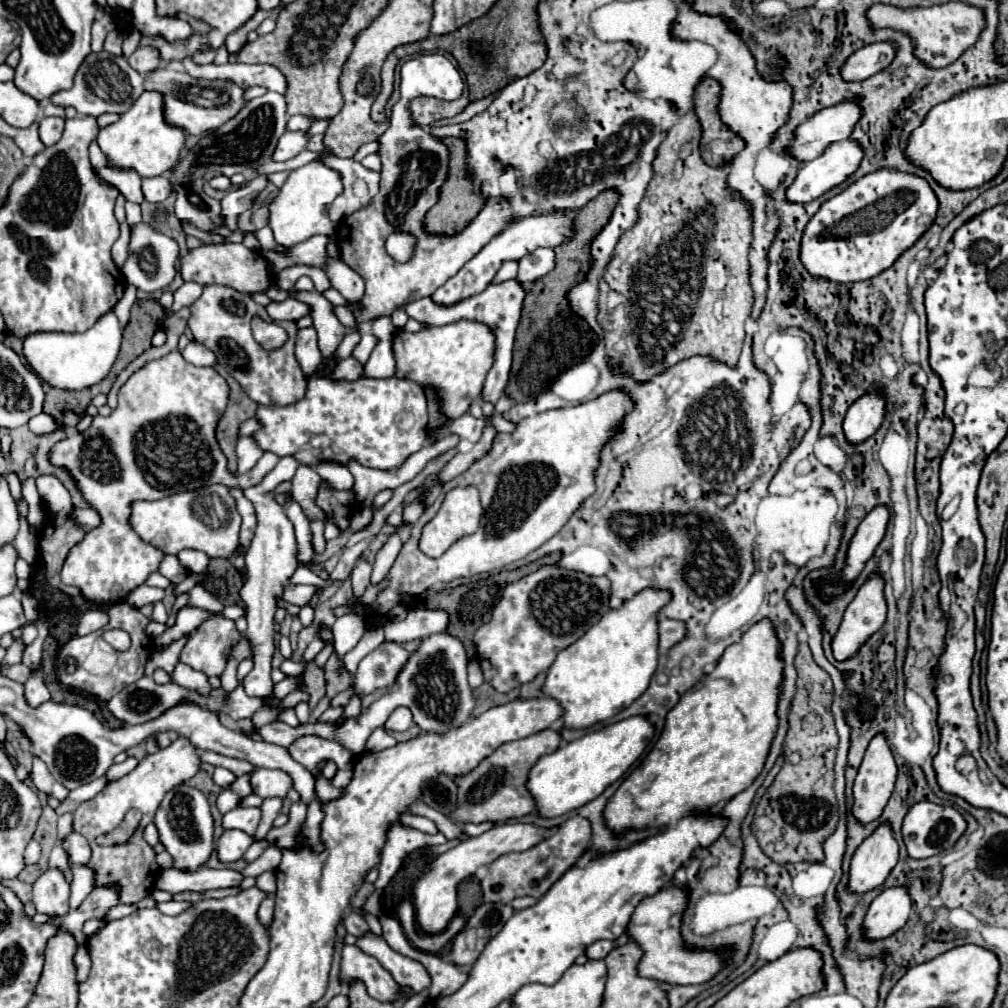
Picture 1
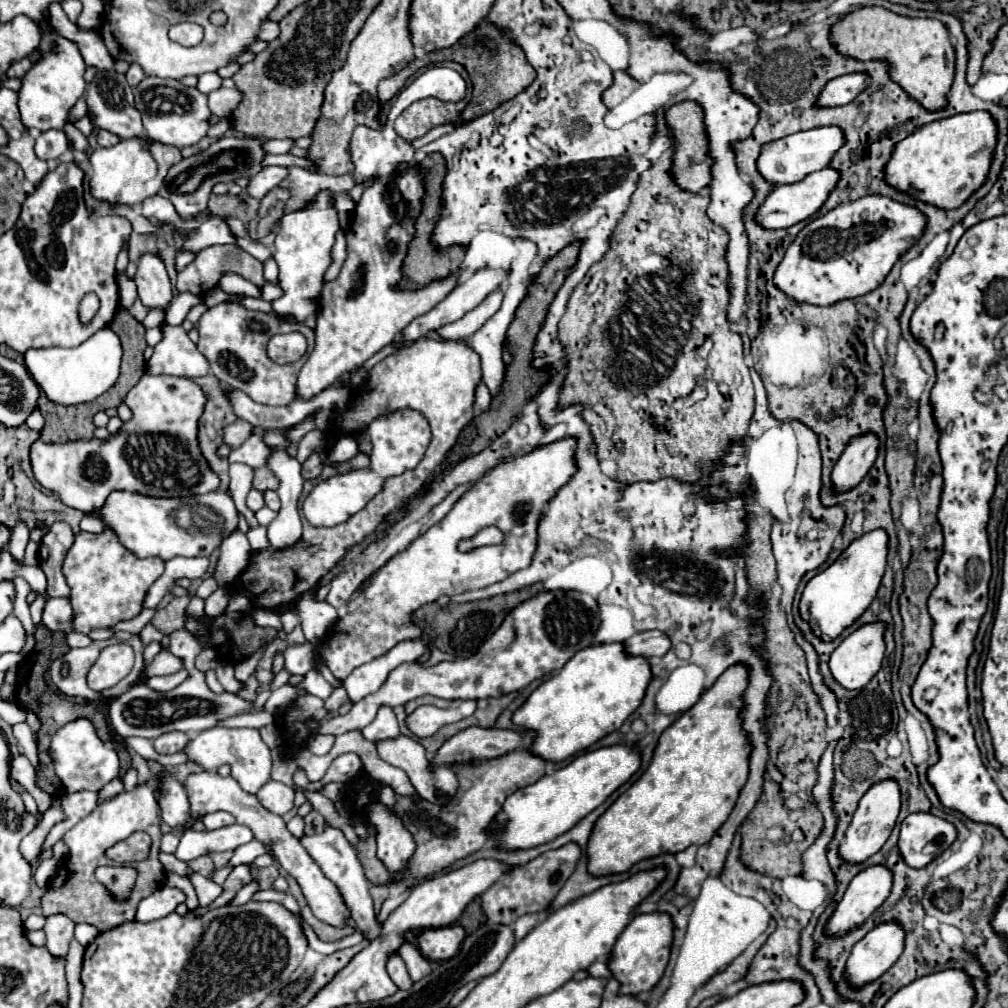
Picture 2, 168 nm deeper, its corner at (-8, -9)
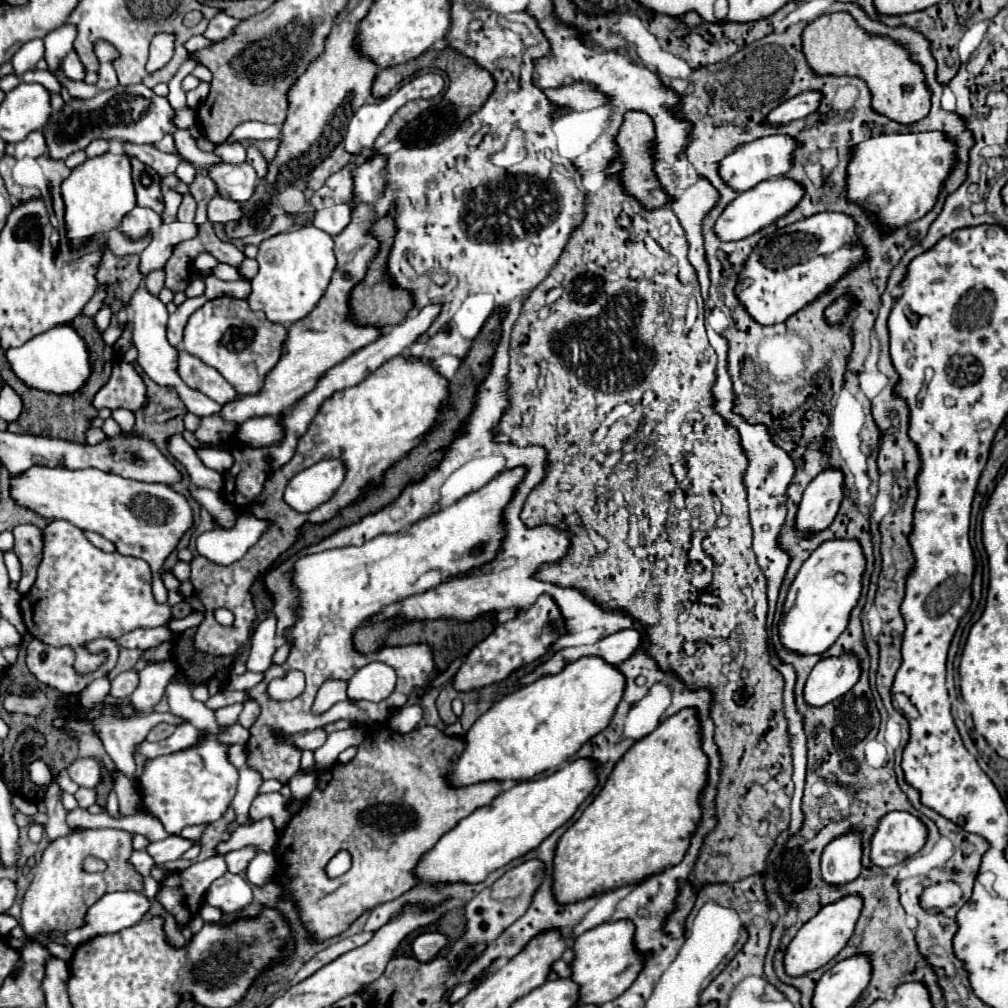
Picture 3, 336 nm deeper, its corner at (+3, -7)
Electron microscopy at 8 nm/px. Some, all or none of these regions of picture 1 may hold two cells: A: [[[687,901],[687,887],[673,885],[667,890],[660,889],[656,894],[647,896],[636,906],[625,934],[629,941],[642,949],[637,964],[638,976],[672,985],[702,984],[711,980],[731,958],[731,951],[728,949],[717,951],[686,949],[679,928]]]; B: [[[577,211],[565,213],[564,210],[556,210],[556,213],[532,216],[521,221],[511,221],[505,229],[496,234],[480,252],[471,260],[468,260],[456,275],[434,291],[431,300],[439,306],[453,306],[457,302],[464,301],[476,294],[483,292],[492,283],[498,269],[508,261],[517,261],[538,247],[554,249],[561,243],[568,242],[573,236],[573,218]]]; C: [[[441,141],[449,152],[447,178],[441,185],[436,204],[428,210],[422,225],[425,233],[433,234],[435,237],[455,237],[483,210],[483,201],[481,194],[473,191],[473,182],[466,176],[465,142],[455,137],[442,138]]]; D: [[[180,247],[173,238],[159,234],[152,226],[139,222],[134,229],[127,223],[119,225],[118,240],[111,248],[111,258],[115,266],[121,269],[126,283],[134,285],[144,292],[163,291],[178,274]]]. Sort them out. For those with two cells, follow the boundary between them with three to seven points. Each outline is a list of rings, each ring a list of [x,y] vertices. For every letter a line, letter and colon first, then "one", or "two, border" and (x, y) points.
A: one
B: one
C: one
D: two, border (131, 229), (127, 256), (121, 269)

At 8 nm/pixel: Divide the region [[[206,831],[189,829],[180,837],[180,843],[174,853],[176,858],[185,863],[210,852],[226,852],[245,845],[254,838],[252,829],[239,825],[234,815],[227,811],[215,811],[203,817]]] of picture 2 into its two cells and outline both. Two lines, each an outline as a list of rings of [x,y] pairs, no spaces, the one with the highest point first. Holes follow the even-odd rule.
[[[215,811],[214,813],[206,814],[203,818],[204,827],[207,830],[220,829],[236,822],[234,815],[229,814],[227,811]]]
[[[237,822],[215,830],[196,831],[191,828],[181,836],[174,855],[185,863],[213,851],[233,852],[238,846],[255,839],[250,827],[239,825]]]

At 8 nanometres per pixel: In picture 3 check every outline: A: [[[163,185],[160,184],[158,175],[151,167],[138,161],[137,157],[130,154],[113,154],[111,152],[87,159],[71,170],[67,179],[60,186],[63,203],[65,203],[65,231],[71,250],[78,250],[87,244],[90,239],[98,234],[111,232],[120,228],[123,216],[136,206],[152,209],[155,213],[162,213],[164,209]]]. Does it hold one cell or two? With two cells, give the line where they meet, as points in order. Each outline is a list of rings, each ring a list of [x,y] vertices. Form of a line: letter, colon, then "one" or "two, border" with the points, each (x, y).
A: two, border (126, 154), (130, 165), (136, 205)

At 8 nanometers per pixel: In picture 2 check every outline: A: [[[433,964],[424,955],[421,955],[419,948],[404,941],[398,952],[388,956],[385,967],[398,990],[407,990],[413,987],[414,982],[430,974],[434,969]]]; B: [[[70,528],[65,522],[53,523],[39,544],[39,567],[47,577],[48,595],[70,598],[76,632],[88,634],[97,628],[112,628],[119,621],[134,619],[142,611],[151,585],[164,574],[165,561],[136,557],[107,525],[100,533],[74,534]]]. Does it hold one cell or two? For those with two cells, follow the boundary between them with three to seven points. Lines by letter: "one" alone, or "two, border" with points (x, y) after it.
A: two, border (397, 952), (405, 964), (409, 976), (415, 981)
B: two, border (75, 534), (73, 542), (64, 555), (61, 564), (61, 571), (70, 589), (69, 597)

